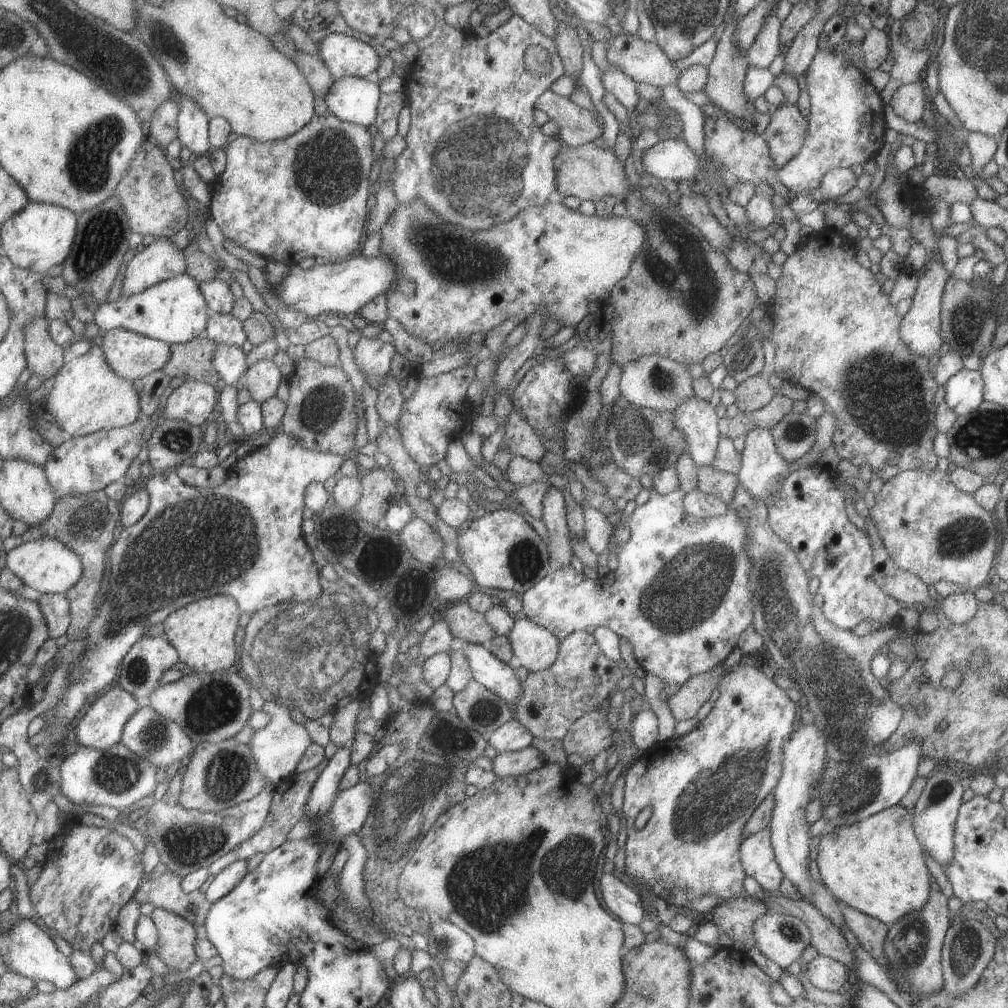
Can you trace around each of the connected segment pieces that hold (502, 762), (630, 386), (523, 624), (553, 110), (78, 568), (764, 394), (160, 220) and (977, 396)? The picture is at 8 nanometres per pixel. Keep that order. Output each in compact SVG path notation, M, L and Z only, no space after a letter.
M529 745L515 752L500 752L492 758L492 771L499 778L524 775L543 763L542 754Z
M641 355L634 361L627 361L620 367L621 374L618 382L621 396L637 407L647 407L658 411L669 411L678 407L684 398L694 394L692 378L686 366L677 364L670 358L659 355Z
M517 615L505 636L514 657L528 671L548 669L557 658L560 639L530 618Z
M547 89L536 98L536 107L547 114L551 121L559 127L557 138L565 143L568 147L579 146L583 143L594 141L599 137L602 129L602 124L595 113L587 109L583 109L573 103L570 96L561 96Z
M41 537L15 547L8 552L8 567L22 578L27 586L41 593L66 593L84 576L84 564L81 557L53 537Z
M760 374L750 376L737 384L733 393L736 407L747 412L764 407L774 397L773 388Z
M147 140L140 146L135 160L129 165L127 174L117 185L114 194L127 213L132 232L142 236L152 234L170 237L183 228L189 228L191 212L179 188L181 181L178 168L178 163L171 160L161 146Z
M958 370L944 384L944 401L955 415L964 415L975 410L983 401L984 382L979 370Z

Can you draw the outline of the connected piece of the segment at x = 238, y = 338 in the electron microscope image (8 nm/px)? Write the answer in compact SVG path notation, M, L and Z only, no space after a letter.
M211 312L205 334L216 343L237 346L243 346L248 340L244 322L239 320L232 312L225 314Z

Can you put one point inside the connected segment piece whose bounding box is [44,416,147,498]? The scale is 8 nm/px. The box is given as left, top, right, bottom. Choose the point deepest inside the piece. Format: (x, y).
(81, 465)

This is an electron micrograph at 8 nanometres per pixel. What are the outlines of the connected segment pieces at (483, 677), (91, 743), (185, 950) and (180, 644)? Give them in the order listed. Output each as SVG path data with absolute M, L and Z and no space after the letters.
M458 643L469 659L474 678L489 687L513 708L523 697L523 682L517 680L513 669L493 656L487 644Z
M114 684L106 693L97 699L76 724L74 730L75 739L80 745L94 749L111 749L117 743L122 742L125 725L129 719L141 708L141 702L129 691L122 689L119 684Z
M156 907L151 914L157 925L158 943L148 952L154 952L173 971L186 970L193 966L200 956L196 951L196 926L185 917Z
M229 595L207 597L176 610L165 622L166 638L177 647L180 660L199 673L241 672L240 646L235 642L242 610Z

